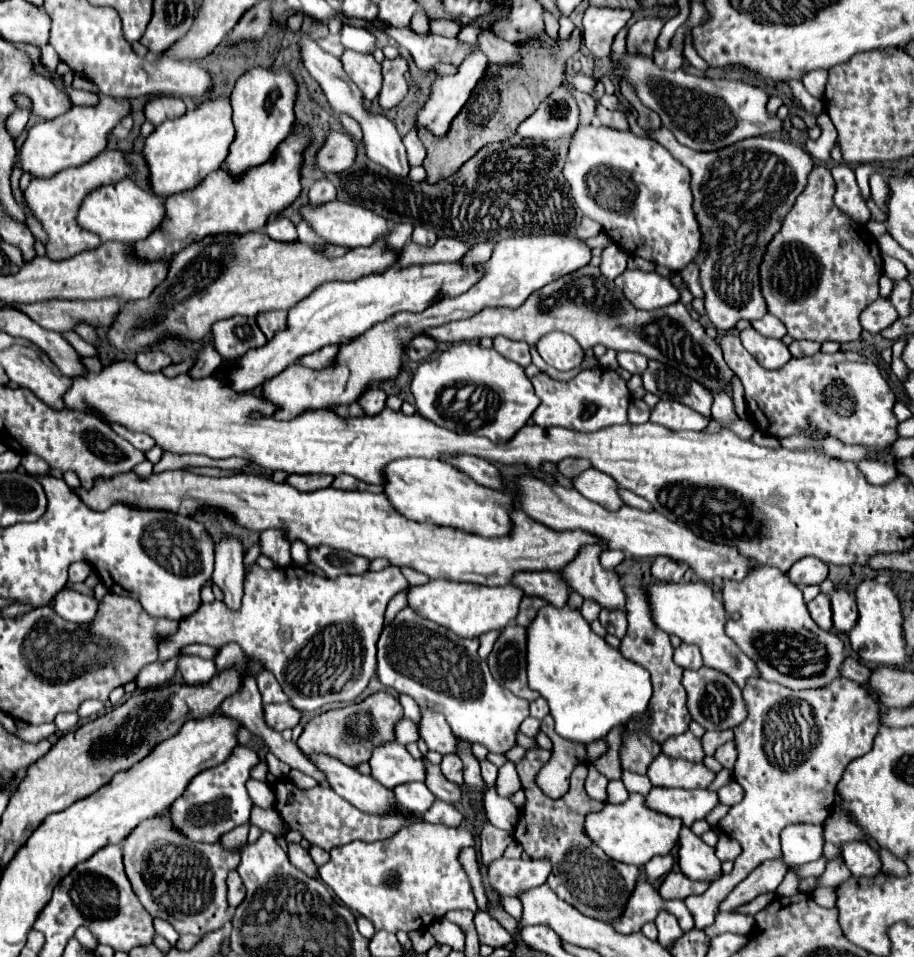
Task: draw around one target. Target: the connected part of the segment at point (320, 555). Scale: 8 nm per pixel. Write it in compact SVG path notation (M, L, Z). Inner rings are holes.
M328 546L310 548L308 558L312 564L322 568L328 578L336 578L340 574L364 574L370 564L368 560L360 560L360 556L352 556L352 552L338 552Z

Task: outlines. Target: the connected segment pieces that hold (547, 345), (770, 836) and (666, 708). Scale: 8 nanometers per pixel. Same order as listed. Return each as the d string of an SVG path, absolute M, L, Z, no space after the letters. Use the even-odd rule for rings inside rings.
M552 332L542 336L536 342L536 350L548 366L562 372L578 368L584 360L584 350L580 348L580 344L576 344L576 340L572 340L572 336L564 332Z
M760 676L748 678L744 686L744 698L748 704L748 718L734 728L736 734L736 768L734 768L734 780L744 788L744 798L736 806L730 808L730 812L718 822L720 830L732 838L736 838L742 844L742 854L734 862L734 870L728 876L720 876L720 880L712 882L710 888L700 896L688 896L684 902L688 910L692 912L696 920L696 928L708 928L714 924L714 918L718 914L718 906L726 896L732 892L732 888L744 880L756 866L760 866L764 860L772 860L780 856L780 830L788 824L798 822L814 822L822 824L826 816L830 814L830 806L834 802L834 790L840 782L840 776L844 774L846 766L854 760L870 752L872 740L876 736L876 730L880 728L878 722L878 704L868 694L864 686L852 684L852 680L836 678L824 688L814 690L790 690L782 684L768 682Z
M626 586L624 592L628 592L628 632L624 640L620 642L620 652L624 658L634 660L642 668L646 668L652 676L652 686L654 686L654 696L650 700L650 710L652 710L652 738L662 744L670 736L682 734L688 730L688 724L692 722L692 716L686 706L686 690L682 686L682 668L672 660L672 644L670 636L664 636L648 620L648 604L644 604L644 592L640 592L640 586Z

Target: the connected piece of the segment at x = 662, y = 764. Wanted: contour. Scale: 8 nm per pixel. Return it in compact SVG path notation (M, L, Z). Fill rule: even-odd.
M660 754L648 766L648 778L654 786L662 788L706 788L714 780L714 772L710 772L702 762L688 762L680 758L670 758ZM666 784L702 784L702 786L666 786Z

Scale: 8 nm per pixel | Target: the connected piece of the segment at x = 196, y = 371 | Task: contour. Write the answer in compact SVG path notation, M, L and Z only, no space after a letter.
M206 342L206 346L202 346L202 352L200 352L200 360L188 370L188 376L198 380L198 378L206 378L206 376L212 376L222 364L222 358L220 354Z

